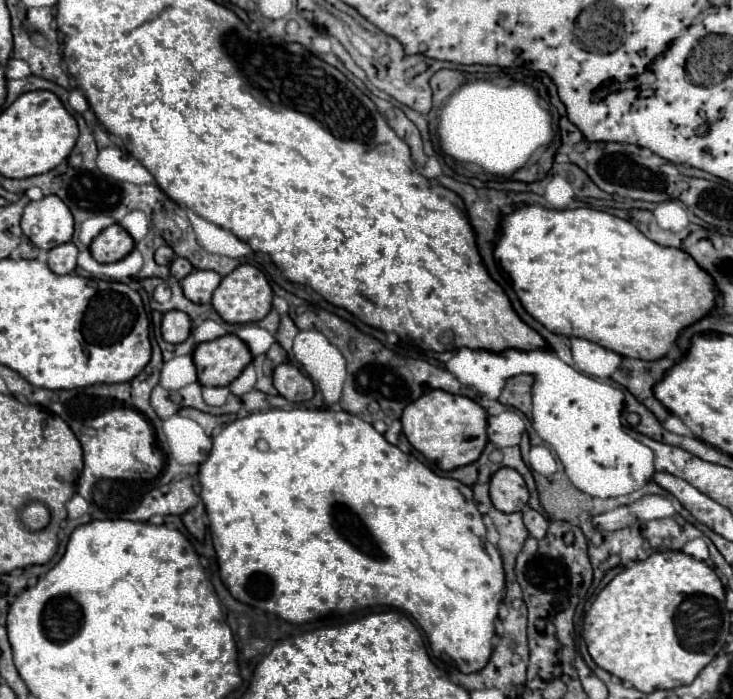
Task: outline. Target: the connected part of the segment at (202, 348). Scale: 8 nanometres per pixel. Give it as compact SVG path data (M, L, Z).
M222 335L222 337L214 339L214 341L200 343L196 347L196 351L194 351L198 381L202 385L230 385L250 361L252 361L252 353L250 353L248 345L236 335Z

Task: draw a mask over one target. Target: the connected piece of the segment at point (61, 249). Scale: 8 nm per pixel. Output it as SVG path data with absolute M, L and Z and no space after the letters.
M70 241L62 243L62 245L48 251L48 267L58 275L74 273L76 257L78 257L78 247Z

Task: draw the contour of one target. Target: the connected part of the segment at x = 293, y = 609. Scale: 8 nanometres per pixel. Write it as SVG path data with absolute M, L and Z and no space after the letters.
M304 407L290 411L268 409L250 413L248 417L234 419L232 423L224 425L222 431L212 437L208 459L198 467L198 483L200 499L210 519L210 533L220 565L220 577L232 597L238 601L260 607L268 613L276 613L288 623L314 621L328 615L330 611L354 613L370 607L396 607L412 615L414 621L422 627L430 641L434 657L438 657L438 653L446 653L462 673L480 671L488 663L494 647L494 619L498 617L498 603L504 591L504 567L498 549L486 539L486 527L482 523L480 511L476 509L472 491L456 479L438 477L414 455L402 453L396 445L390 445L384 435L378 433L370 423L352 413L334 409Z

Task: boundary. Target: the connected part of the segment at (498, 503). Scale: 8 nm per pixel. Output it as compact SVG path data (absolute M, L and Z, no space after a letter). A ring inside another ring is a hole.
M502 467L492 475L490 499L492 505L502 513L522 511L528 503L528 487L516 469Z

